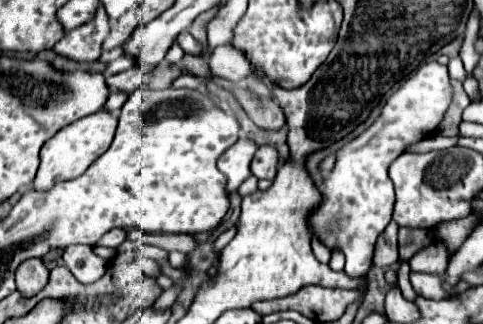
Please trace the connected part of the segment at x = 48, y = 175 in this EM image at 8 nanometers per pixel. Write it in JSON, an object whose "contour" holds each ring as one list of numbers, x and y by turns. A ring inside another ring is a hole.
{"contour":[[102,109,98,113,82,117,80,121,60,129,60,133,54,135,50,141,46,141,42,151,40,151,40,169,38,169,36,179,32,183,34,189,36,191,48,191,56,183,80,177,90,167,90,163,110,147,116,123,118,123,118,117,108,113,106,109]]}

